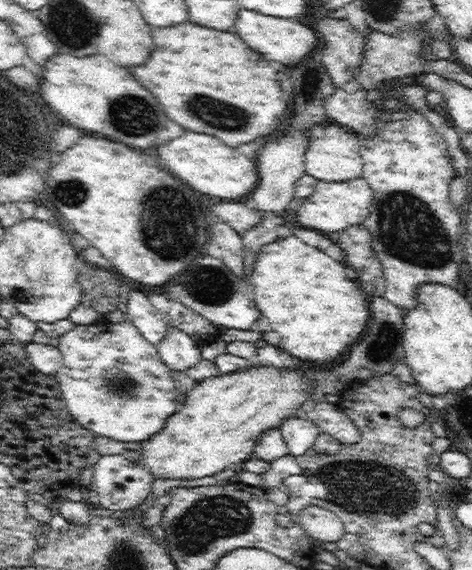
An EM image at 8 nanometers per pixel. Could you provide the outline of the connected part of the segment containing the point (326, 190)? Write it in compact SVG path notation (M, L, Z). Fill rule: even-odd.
M361 176L348 181L329 182L317 180L315 190L298 205L296 216L304 228L318 232L341 232L348 226L361 225L372 209L373 191L367 181Z

